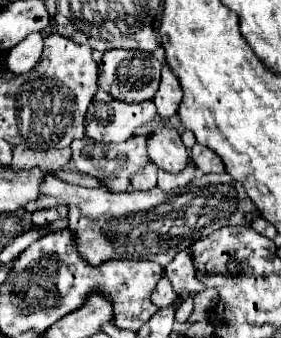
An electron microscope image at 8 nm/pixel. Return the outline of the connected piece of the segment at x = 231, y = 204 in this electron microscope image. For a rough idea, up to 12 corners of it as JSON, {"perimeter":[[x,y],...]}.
{"perimeter":[[227,173],[167,193],[45,175],[35,213],[69,207],[91,267],[177,251],[257,207]]}

